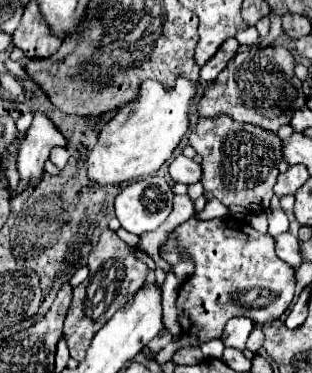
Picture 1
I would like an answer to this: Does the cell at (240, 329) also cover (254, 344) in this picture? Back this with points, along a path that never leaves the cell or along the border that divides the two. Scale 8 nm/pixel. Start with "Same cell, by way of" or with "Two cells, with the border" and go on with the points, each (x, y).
Two cells, with the border (246, 348), (248, 337), (250, 336), (250, 333), (252, 332), (252, 329), (255, 326)

